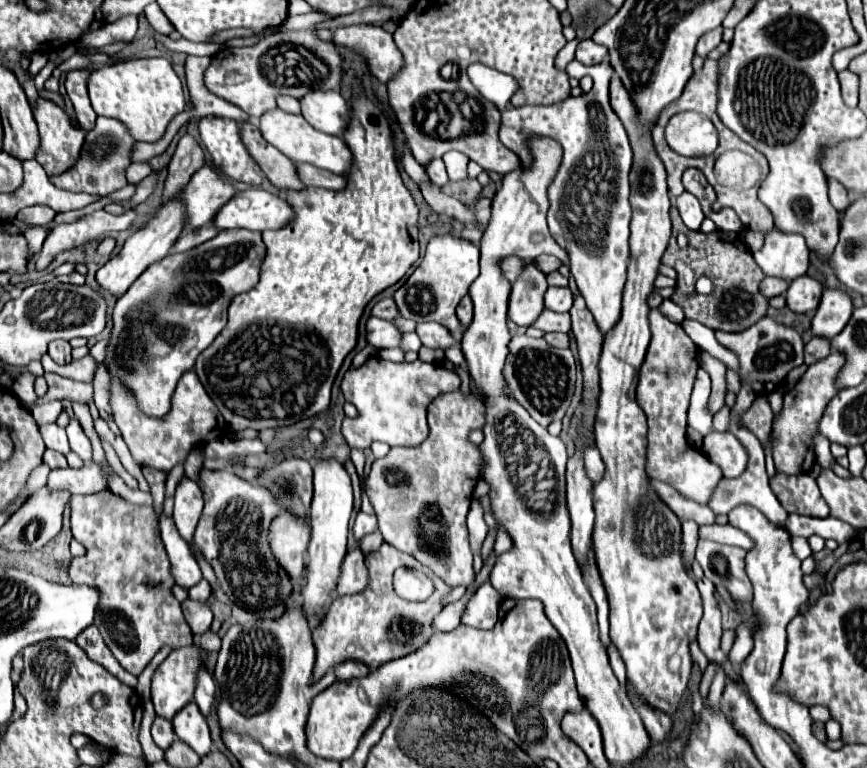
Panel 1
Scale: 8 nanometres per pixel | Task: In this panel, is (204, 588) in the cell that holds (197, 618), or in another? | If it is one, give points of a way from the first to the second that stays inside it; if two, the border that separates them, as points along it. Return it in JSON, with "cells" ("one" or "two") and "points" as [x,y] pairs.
{"cells":"two","points":[[189,598],[194,599],[195,601],[207,602]]}

